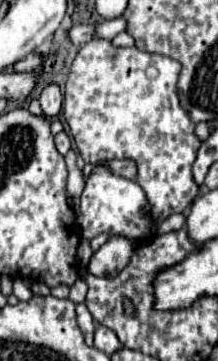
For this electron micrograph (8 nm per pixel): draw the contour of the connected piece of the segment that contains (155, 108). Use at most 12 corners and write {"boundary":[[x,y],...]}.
{"boundary":[[95,38],[63,116],[85,162],[133,160],[145,214],[197,196],[181,64]]}

